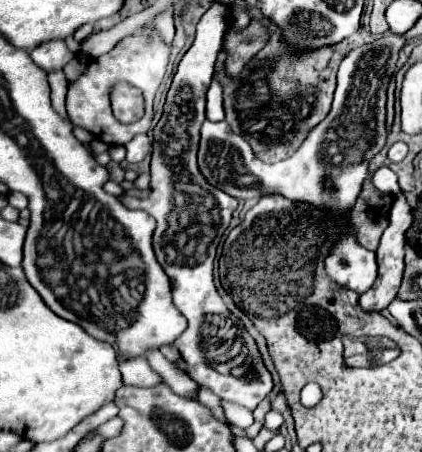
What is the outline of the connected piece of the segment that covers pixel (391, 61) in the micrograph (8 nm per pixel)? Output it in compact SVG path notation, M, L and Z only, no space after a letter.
M388 34L354 48L340 64L330 114L308 132L292 158L278 164L260 162L250 150L250 144L234 134L226 122L204 122L200 130L198 168L206 182L240 200L278 192L294 202L308 202L322 210L350 210L368 176L368 162L386 142L386 88L396 70L402 46L402 36Z

